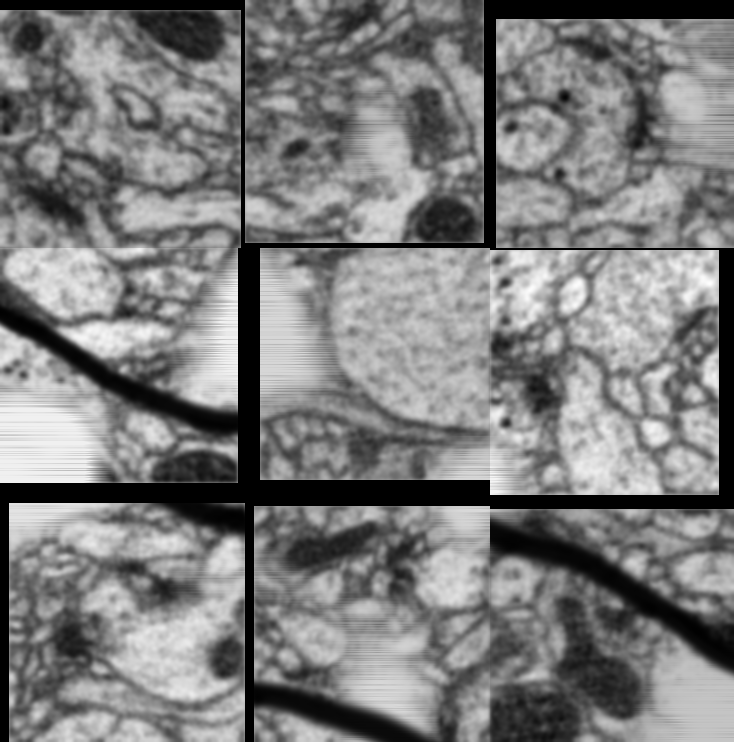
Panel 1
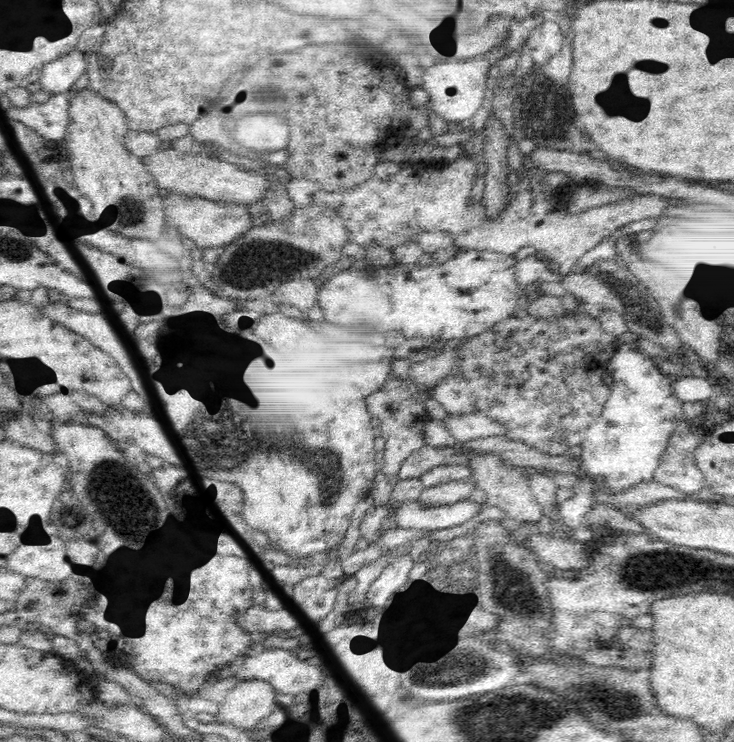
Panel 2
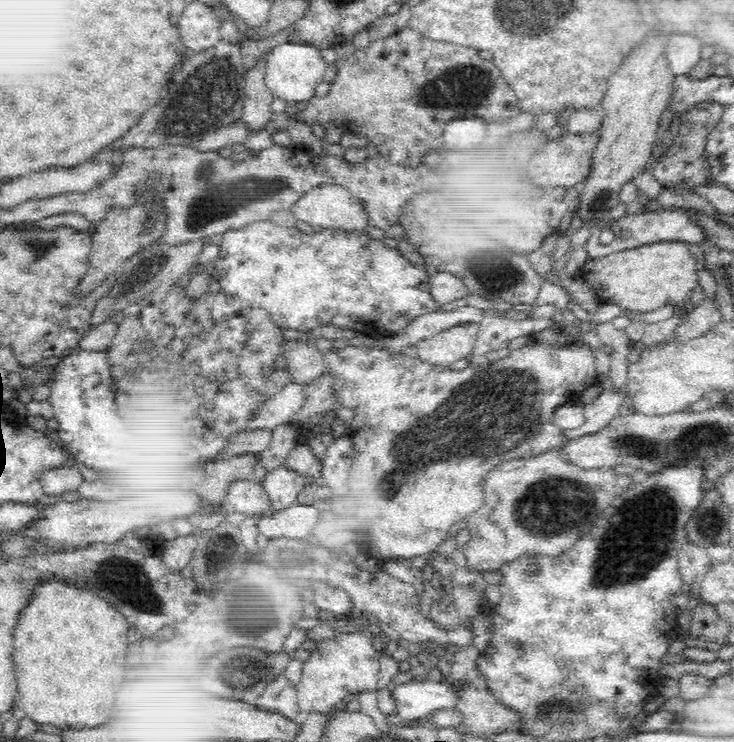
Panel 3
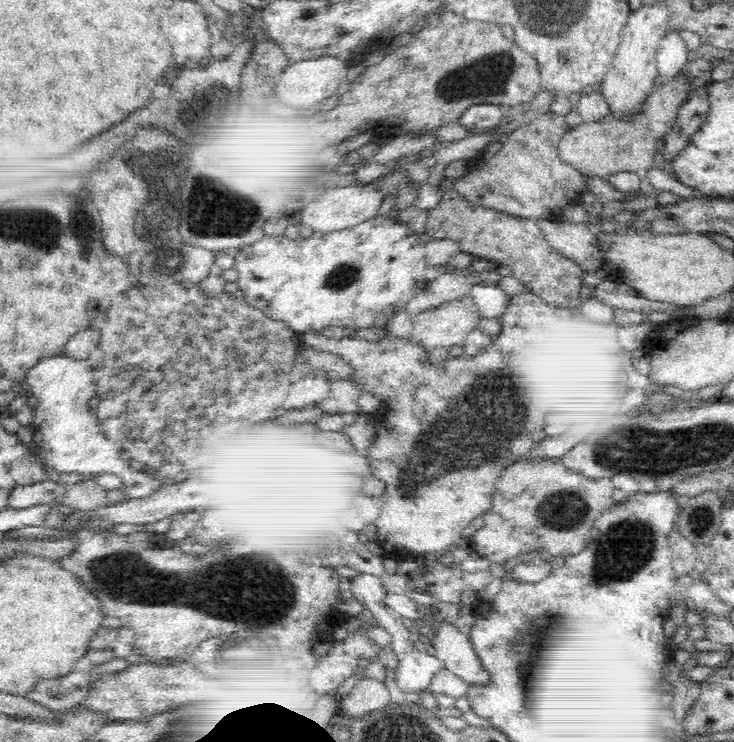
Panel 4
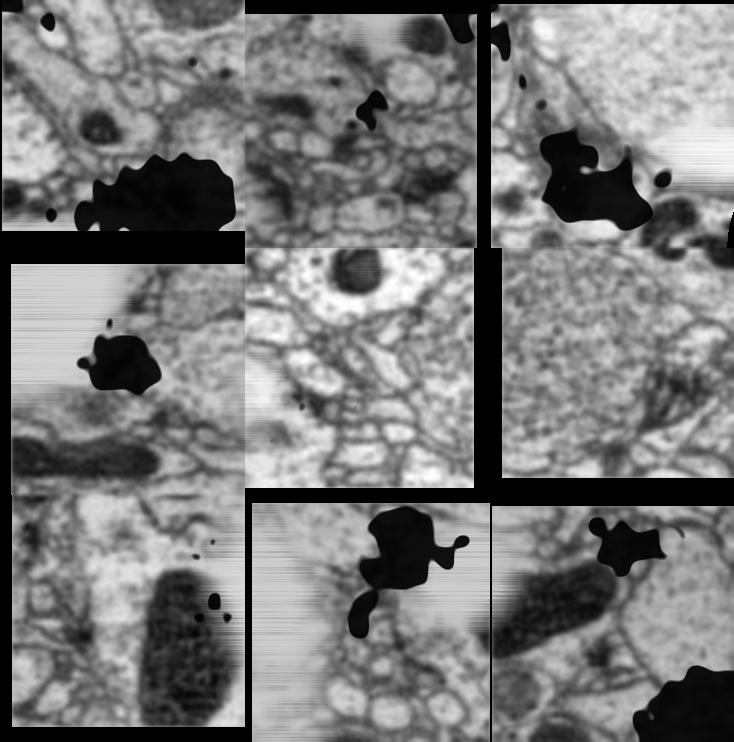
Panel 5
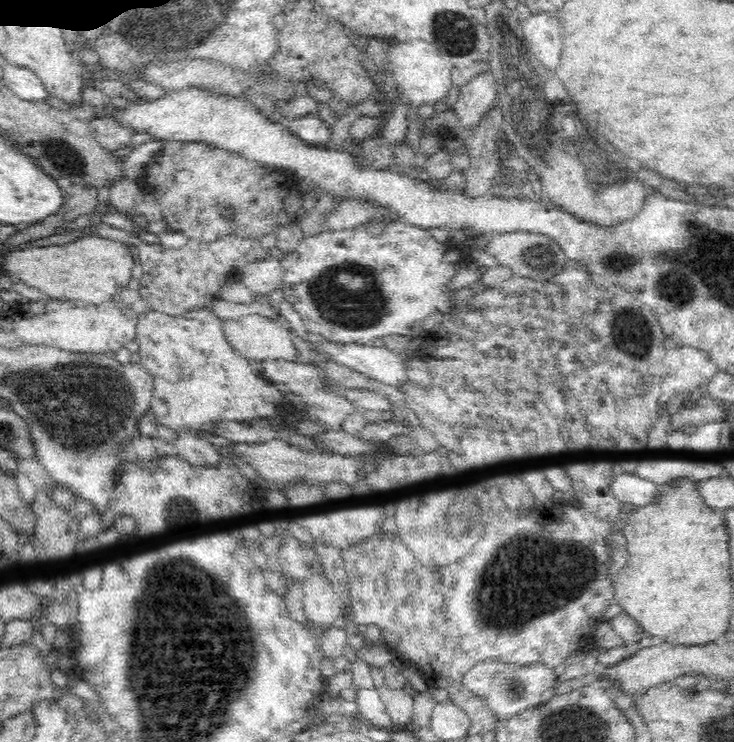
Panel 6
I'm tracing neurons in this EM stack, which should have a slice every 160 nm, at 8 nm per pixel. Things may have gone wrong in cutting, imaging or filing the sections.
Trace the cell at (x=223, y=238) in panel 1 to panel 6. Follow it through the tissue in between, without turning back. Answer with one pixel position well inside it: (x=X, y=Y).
(x=321, y=604)

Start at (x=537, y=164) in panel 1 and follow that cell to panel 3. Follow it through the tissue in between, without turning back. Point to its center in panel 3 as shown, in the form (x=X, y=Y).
(x=463, y=137)

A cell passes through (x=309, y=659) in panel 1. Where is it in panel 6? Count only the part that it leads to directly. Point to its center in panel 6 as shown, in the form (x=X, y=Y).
(x=257, y=338)

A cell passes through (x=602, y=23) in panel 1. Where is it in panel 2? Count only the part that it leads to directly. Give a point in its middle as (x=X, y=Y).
(x=342, y=0)

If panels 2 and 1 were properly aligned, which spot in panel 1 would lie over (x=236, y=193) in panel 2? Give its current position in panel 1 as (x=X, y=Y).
(x=510, y=206)

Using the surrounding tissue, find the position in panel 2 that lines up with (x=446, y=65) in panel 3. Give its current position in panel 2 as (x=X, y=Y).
(x=284, y=72)

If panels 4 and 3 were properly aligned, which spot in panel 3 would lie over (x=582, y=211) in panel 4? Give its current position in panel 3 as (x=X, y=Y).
(x=570, y=228)

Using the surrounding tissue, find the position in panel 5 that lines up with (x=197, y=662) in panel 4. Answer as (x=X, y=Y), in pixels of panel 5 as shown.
(x=546, y=690)

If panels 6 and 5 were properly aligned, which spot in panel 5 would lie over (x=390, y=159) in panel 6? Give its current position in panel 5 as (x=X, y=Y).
(x=372, y=162)

